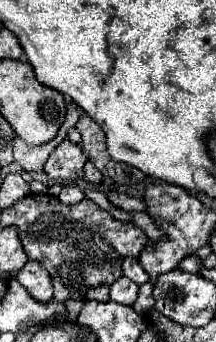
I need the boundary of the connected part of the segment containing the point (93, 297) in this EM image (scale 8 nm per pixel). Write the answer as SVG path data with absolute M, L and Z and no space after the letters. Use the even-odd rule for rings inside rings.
M99 285L85 293L85 301L109 301L109 287Z

